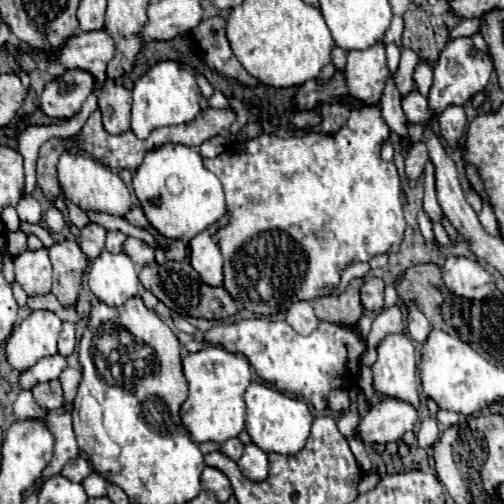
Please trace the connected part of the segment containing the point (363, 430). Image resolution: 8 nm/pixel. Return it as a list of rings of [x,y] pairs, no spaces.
[[[384,398],[368,410],[364,420],[358,424],[358,438],[362,442],[388,444],[400,440],[404,432],[414,430],[418,422],[418,410],[402,400]]]

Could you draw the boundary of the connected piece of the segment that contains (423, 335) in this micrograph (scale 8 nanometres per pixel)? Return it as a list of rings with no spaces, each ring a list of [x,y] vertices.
[[[414,300],[406,302],[406,310],[408,310],[408,332],[416,342],[424,342],[430,334],[430,322],[426,320],[426,316],[416,308]]]

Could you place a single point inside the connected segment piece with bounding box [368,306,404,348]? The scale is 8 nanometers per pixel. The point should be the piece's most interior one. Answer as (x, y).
(390, 321)

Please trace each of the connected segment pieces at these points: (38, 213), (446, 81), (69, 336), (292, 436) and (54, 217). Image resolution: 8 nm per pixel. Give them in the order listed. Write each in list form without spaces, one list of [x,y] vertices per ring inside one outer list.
[[[24,194],[20,204],[16,206],[18,210],[18,216],[22,222],[30,222],[30,224],[40,224],[40,218],[42,218],[42,204],[30,196],[30,194]]]
[[[456,38],[450,40],[446,44],[446,48],[440,52],[438,64],[436,64],[436,86],[432,84],[430,88],[430,112],[440,114],[448,104],[466,104],[474,94],[478,94],[480,90],[486,88],[486,84],[490,82],[490,74],[492,74],[494,66],[492,60],[486,52],[474,48],[470,38]]]
[[[64,322],[62,334],[60,334],[60,340],[58,340],[58,354],[64,356],[64,358],[68,358],[74,352],[74,346],[76,346],[76,330],[74,330],[74,324]]]
[[[252,382],[244,392],[244,404],[246,404],[246,432],[250,434],[252,442],[260,446],[264,452],[290,456],[304,448],[312,426],[312,414],[304,400],[286,396],[280,390],[270,388],[266,384]]]
[[[58,208],[46,210],[44,218],[46,218],[46,224],[48,224],[48,228],[50,228],[52,232],[60,232],[60,230],[64,228],[64,216],[62,216],[62,212],[60,212]]]

